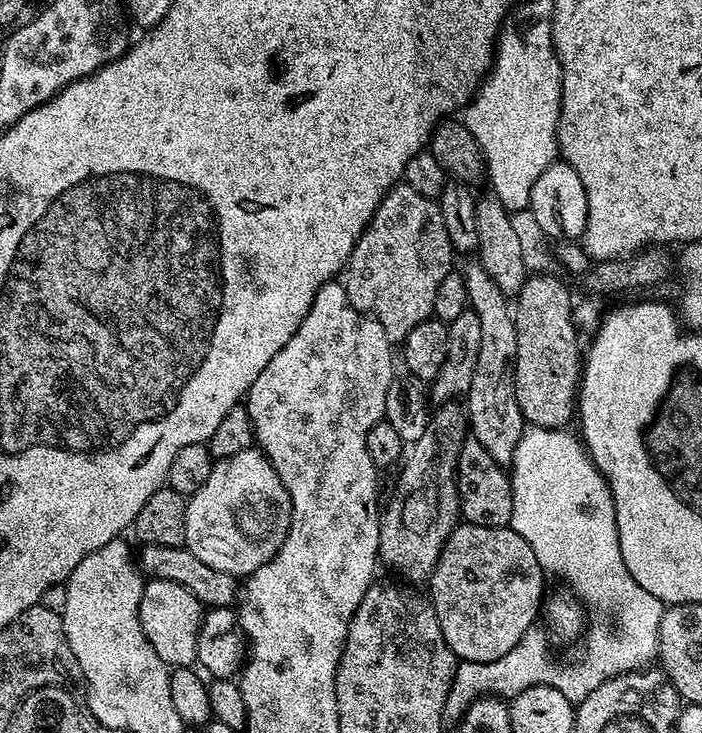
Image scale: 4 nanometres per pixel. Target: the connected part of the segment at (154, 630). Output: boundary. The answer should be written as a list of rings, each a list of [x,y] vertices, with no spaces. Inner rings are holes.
[[[149,579],[144,586],[140,603],[142,634],[154,646],[154,654],[173,669],[186,668],[197,663],[196,647],[200,637],[200,624],[206,608],[186,586],[170,580]]]

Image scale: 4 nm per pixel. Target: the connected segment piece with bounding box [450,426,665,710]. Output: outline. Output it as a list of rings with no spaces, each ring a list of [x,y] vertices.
[[[533,426],[525,427],[524,437],[518,442],[518,450],[515,458],[511,462],[510,475],[512,477],[512,523],[511,527],[522,538],[526,538],[526,542],[530,542],[530,550],[534,550],[534,558],[538,558],[541,567],[545,573],[561,576],[570,587],[571,591],[582,601],[585,609],[593,608],[596,612],[616,612],[616,616],[620,619],[620,629],[611,628],[608,624],[596,624],[588,632],[588,653],[581,658],[578,664],[559,664],[558,661],[552,660],[552,656],[548,653],[548,644],[539,636],[536,630],[528,632],[520,639],[520,644],[514,646],[514,650],[510,650],[508,654],[502,654],[502,658],[498,658],[494,662],[470,662],[469,660],[457,663],[456,677],[452,680],[452,691],[450,693],[450,704],[454,709],[467,710],[469,706],[475,704],[477,700],[487,697],[491,694],[496,698],[511,698],[517,692],[526,690],[530,686],[538,686],[545,684],[546,686],[554,686],[558,690],[562,690],[562,694],[566,694],[566,698],[573,702],[579,702],[588,697],[594,690],[598,690],[600,686],[608,680],[613,680],[615,676],[624,676],[627,672],[634,672],[643,669],[645,666],[653,663],[654,657],[657,655],[660,646],[660,623],[664,618],[665,605],[661,604],[658,598],[654,598],[654,594],[650,594],[646,590],[642,590],[642,586],[638,586],[638,582],[634,582],[634,578],[630,574],[630,570],[626,570],[626,562],[622,558],[622,546],[618,538],[618,522],[616,521],[616,507],[614,506],[614,498],[612,497],[612,489],[608,486],[607,479],[596,469],[596,465],[592,463],[592,458],[588,454],[588,449],[582,443],[579,435],[571,436],[571,431],[563,428],[536,428]]]

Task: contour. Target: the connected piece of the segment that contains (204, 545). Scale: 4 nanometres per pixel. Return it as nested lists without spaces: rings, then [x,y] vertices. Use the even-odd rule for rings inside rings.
[[[256,446],[241,450],[238,454],[230,454],[230,458],[216,460],[202,490],[187,497],[187,501],[184,544],[195,556],[202,558],[206,566],[237,578],[247,578],[254,570],[258,570],[258,566],[270,562],[274,554],[278,554],[292,525],[290,494],[286,486],[282,486],[282,478],[278,478],[274,466]]]

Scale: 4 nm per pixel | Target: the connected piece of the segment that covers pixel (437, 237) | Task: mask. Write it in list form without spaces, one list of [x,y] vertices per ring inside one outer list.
[[[401,182],[382,198],[378,210],[372,215],[368,228],[358,238],[342,272],[342,283],[350,302],[360,312],[373,316],[393,342],[402,342],[414,326],[432,316],[434,293],[442,278],[453,271],[452,243],[442,222],[442,210],[435,199],[423,196],[406,182]]]

